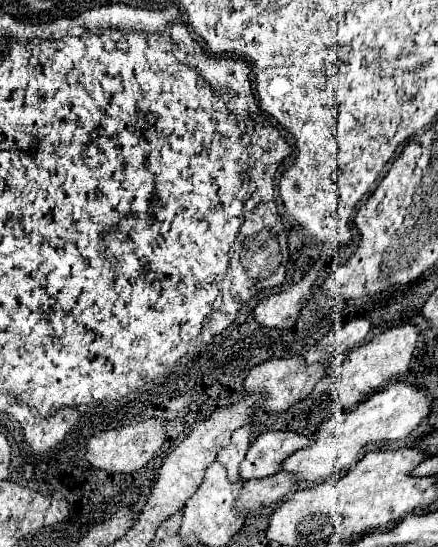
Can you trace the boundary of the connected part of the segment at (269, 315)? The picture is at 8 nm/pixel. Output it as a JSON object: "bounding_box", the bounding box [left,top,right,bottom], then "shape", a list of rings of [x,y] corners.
{"bounding_box":[255,262,321,328],"shape":[[[315,262],[301,282],[281,294],[273,294],[255,306],[255,320],[267,328],[291,328],[301,308],[313,298],[313,282],[319,276],[321,262]]]}

